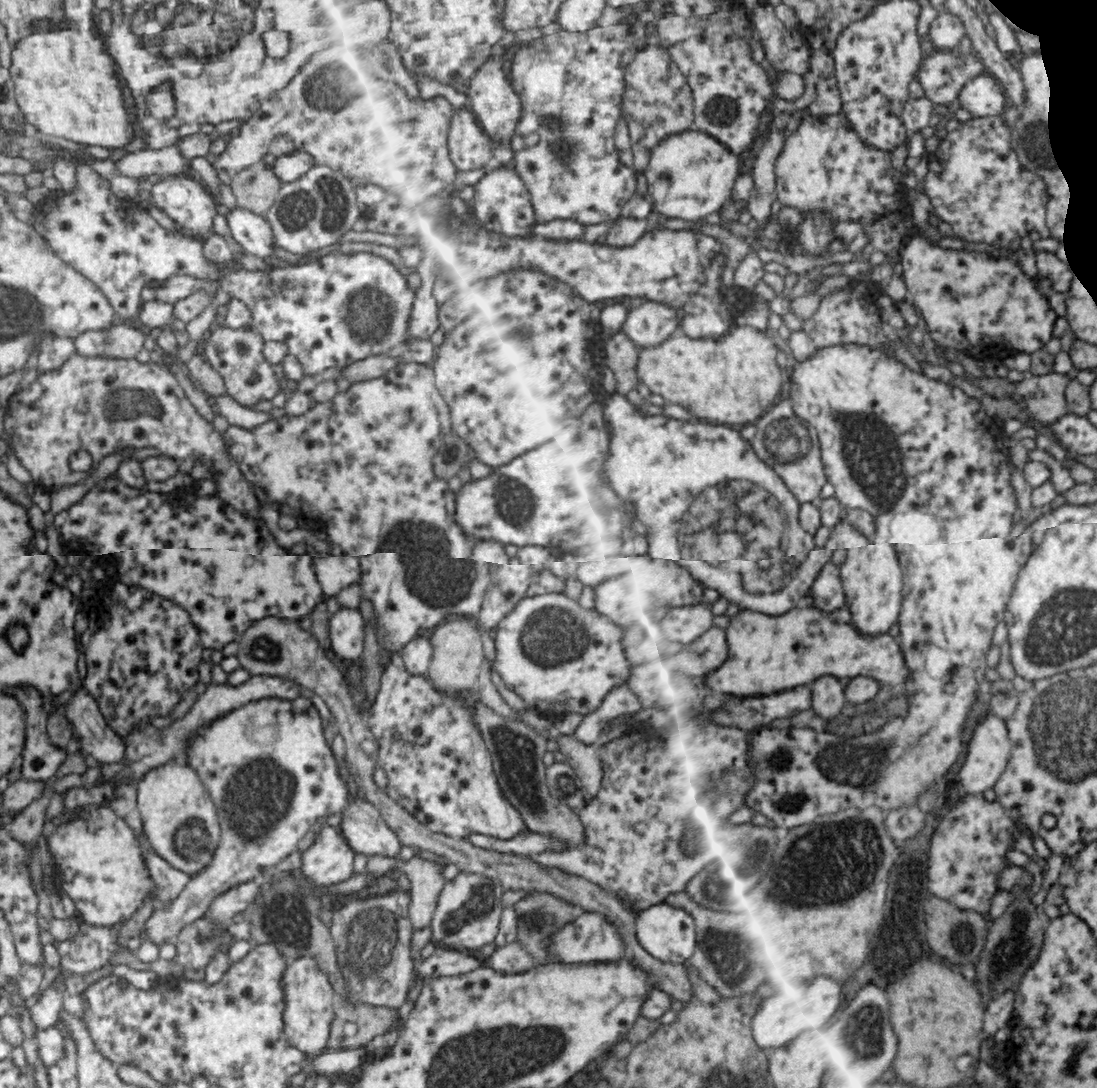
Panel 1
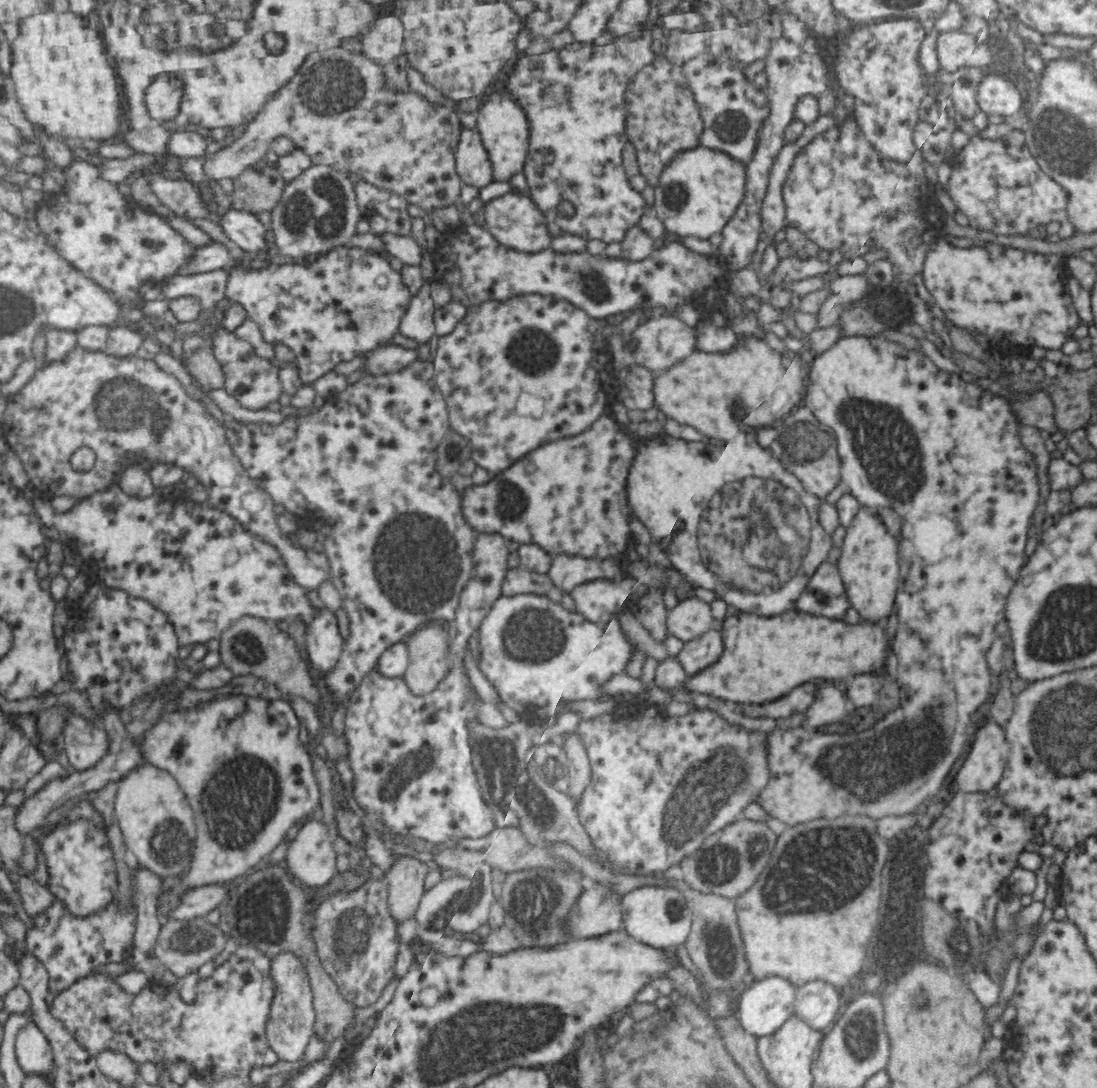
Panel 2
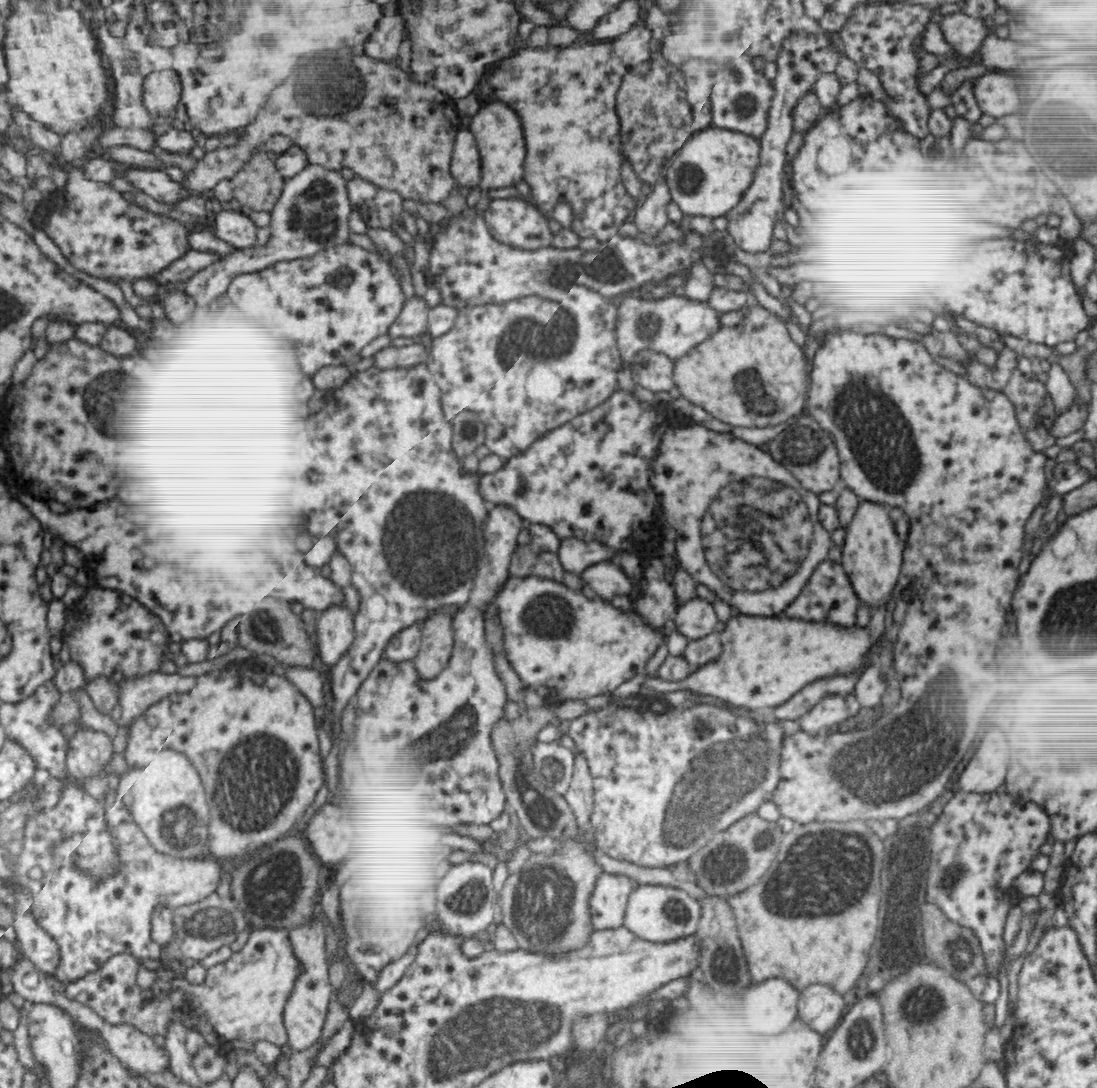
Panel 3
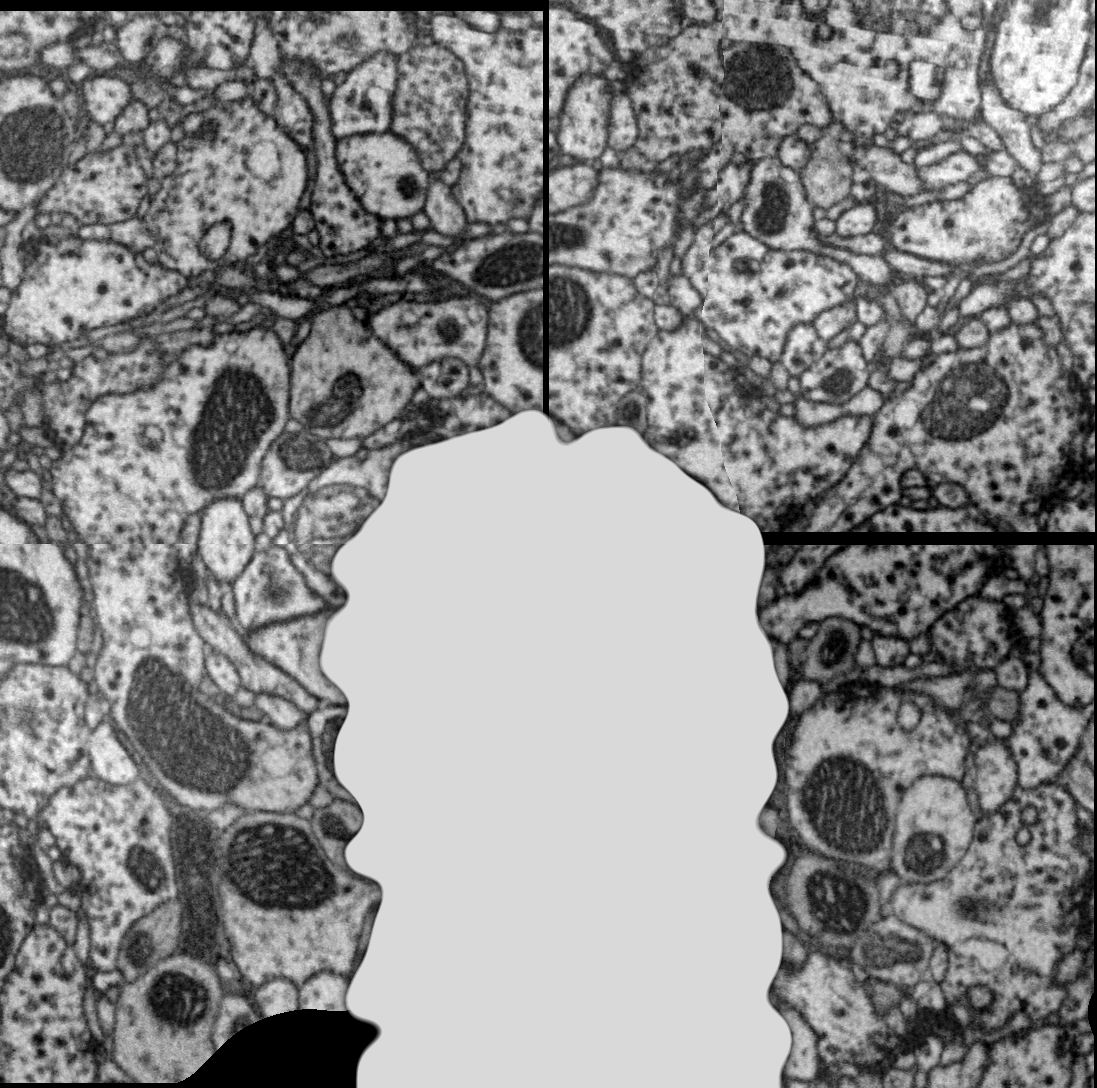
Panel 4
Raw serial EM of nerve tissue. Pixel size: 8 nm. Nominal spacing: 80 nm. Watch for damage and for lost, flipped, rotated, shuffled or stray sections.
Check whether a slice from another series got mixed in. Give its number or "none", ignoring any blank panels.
none

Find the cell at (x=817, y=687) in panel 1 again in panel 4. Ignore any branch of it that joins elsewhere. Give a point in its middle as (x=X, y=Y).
(x=283, y=715)

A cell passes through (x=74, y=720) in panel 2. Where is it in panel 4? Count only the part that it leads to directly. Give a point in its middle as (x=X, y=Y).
(x=997, y=776)

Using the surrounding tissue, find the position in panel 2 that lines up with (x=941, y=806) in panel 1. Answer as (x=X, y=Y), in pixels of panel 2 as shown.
(x=940, y=806)

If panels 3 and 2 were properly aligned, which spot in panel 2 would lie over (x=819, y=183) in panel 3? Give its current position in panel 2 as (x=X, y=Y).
(x=805, y=201)

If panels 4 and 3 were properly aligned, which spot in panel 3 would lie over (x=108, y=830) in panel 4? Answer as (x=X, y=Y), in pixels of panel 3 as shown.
(x=990, y=841)

